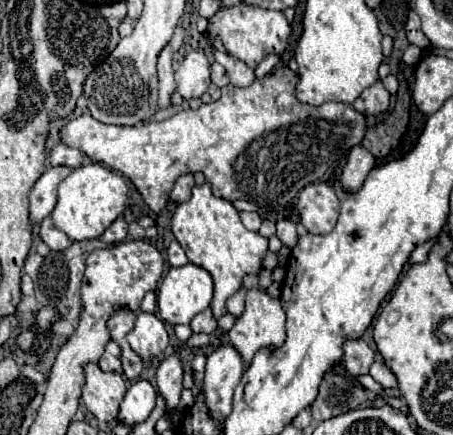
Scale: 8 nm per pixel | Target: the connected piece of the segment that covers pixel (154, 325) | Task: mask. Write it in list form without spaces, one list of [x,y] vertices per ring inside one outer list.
[[[139,312],[133,330],[127,334],[127,342],[141,358],[151,358],[167,348],[169,334],[157,314]]]

